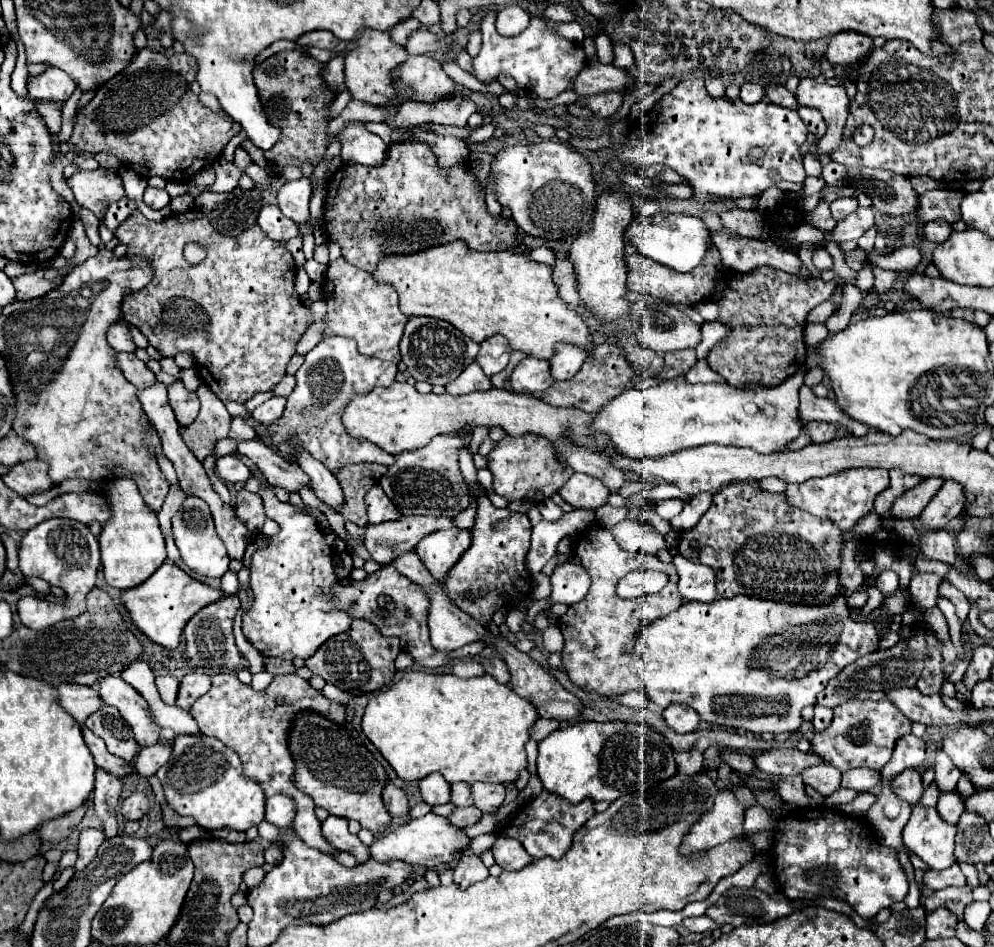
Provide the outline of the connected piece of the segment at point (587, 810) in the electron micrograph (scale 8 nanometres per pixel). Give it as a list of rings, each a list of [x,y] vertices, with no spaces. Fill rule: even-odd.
[[[542,791],[538,797],[534,797],[530,803],[526,803],[508,825],[500,829],[500,837],[514,837],[518,839],[524,849],[534,857],[552,857],[560,859],[570,847],[574,833],[594,815],[594,801],[584,799],[580,803],[568,803],[566,799],[560,799],[558,795],[552,795],[550,791]]]

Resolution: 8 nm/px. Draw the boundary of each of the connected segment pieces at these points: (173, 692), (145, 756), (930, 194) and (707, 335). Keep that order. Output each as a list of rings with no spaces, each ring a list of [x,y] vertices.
[[[158,675],[156,677],[156,687],[166,705],[174,705],[176,695],[178,695],[178,679],[174,675]]]
[[[156,743],[154,747],[142,747],[142,751],[136,757],[136,771],[142,777],[154,775],[168,761],[170,753],[172,753],[172,749],[160,745],[160,743]]]
[[[934,189],[926,191],[922,195],[922,209],[920,215],[916,215],[916,223],[922,227],[924,223],[932,219],[946,219],[948,223],[960,221],[960,203],[964,199],[962,191],[952,189]]]
[[[706,321],[702,323],[702,339],[700,343],[696,345],[696,357],[698,357],[698,363],[702,363],[702,359],[706,359],[708,351],[722,339],[728,337],[728,327],[718,323],[718,321]]]

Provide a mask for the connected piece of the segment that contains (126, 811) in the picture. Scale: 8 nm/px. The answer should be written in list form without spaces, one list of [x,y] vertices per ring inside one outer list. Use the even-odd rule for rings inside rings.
[[[132,793],[128,799],[122,801],[120,813],[128,821],[140,821],[146,815],[148,807],[150,807],[150,803],[148,803],[148,799],[146,799],[144,793]]]

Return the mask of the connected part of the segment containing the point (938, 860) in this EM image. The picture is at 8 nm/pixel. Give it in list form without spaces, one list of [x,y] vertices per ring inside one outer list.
[[[916,805],[912,809],[912,817],[906,823],[904,845],[916,853],[930,869],[946,869],[956,863],[954,857],[954,837],[956,825],[944,823],[934,807]]]

